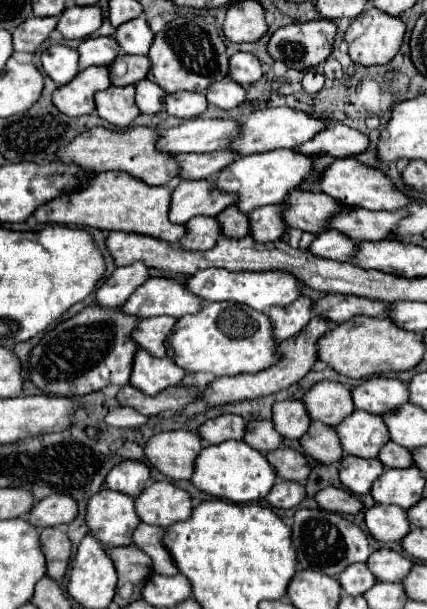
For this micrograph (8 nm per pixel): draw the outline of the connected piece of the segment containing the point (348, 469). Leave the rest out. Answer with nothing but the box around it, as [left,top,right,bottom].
[339,457,383,495]

